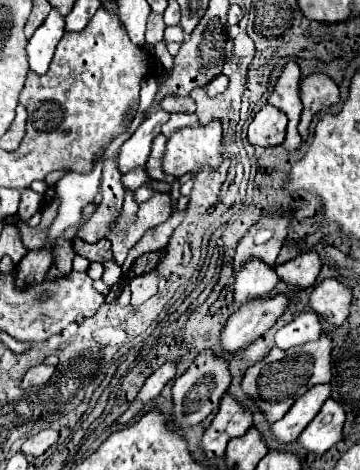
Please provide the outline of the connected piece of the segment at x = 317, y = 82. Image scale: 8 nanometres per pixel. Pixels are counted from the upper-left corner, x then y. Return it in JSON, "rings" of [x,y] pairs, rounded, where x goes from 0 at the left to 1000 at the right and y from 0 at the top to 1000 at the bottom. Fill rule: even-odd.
{"rings":[[[861,160],[833,181],[833,211],[839,211],[839,223],[844,223],[844,236],[839,236],[828,279],[833,279],[839,300],[850,300],[856,296],[856,270],[867,262],[867,253],[889,236],[933,223],[944,215],[944,194],[939,194],[939,185],[928,181],[928,172],[917,164]]]}

